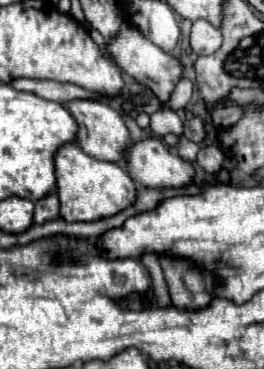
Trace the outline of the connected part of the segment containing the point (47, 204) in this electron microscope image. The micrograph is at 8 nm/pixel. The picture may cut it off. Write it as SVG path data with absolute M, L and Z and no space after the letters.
M52 191L46 197L42 197L40 201L36 201L36 209L34 209L34 223L44 223L50 219L58 217L58 195Z

